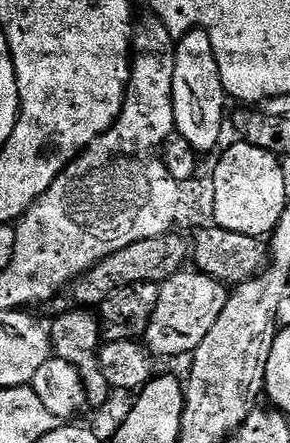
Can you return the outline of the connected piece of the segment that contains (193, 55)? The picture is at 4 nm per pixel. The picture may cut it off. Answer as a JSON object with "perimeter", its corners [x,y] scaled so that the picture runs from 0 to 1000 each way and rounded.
{"perimeter":[[[655,65],[610,86],[600,106],[607,160],[593,174],[593,233],[600,235],[600,289],[690,350],[724,345],[766,309],[766,271],[779,264],[786,212],[759,178],[759,151],[745,151],[745,124],[731,115],[731,88],[700,65]]]}

